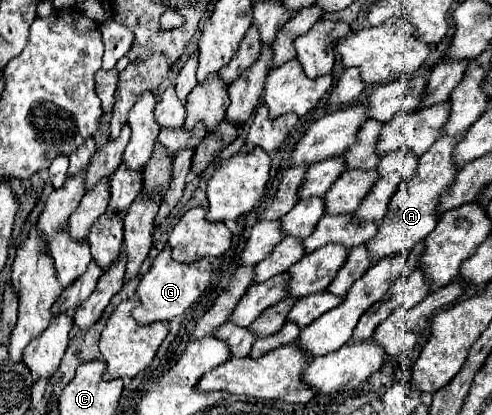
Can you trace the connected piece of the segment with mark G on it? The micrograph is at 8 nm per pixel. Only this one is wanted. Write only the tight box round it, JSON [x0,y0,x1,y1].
[132,244,212,324]

